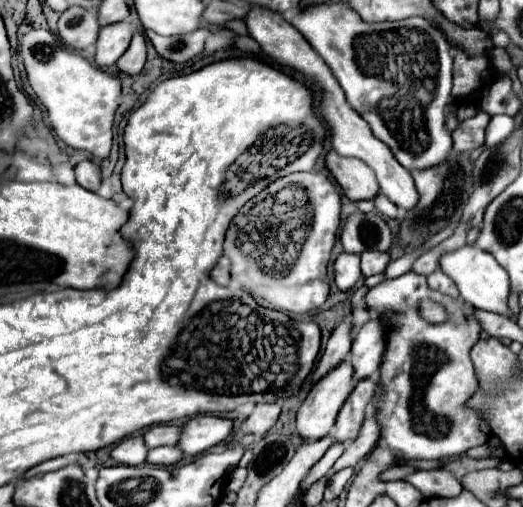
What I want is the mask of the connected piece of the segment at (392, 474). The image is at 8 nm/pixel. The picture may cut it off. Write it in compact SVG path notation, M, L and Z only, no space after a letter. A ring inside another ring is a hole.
M397 466L392 469L386 470L380 475L380 479L383 481L391 480L404 480L408 475L415 473L417 469L410 466Z

